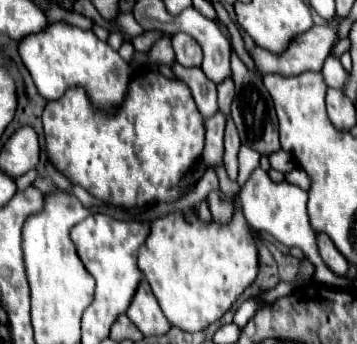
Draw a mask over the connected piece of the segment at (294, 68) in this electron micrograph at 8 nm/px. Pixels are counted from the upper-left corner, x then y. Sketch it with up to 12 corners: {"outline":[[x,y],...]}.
{"outline":[[339,18],[307,30],[281,56],[255,46],[259,74],[319,72],[337,42]]}

